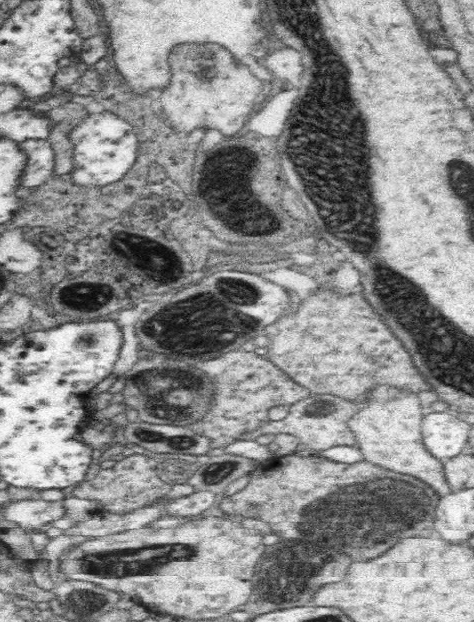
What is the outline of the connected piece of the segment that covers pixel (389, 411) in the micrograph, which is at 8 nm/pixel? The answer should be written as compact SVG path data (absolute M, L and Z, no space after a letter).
M379 385L371 391L369 397L364 397L362 401L365 403L359 403L357 413L347 421L347 426L355 435L355 443L361 450L363 459L392 473L421 479L429 483L439 497L452 491L443 474L443 461L434 458L423 445L421 427L424 415L419 397L413 392L407 393L397 387Z

